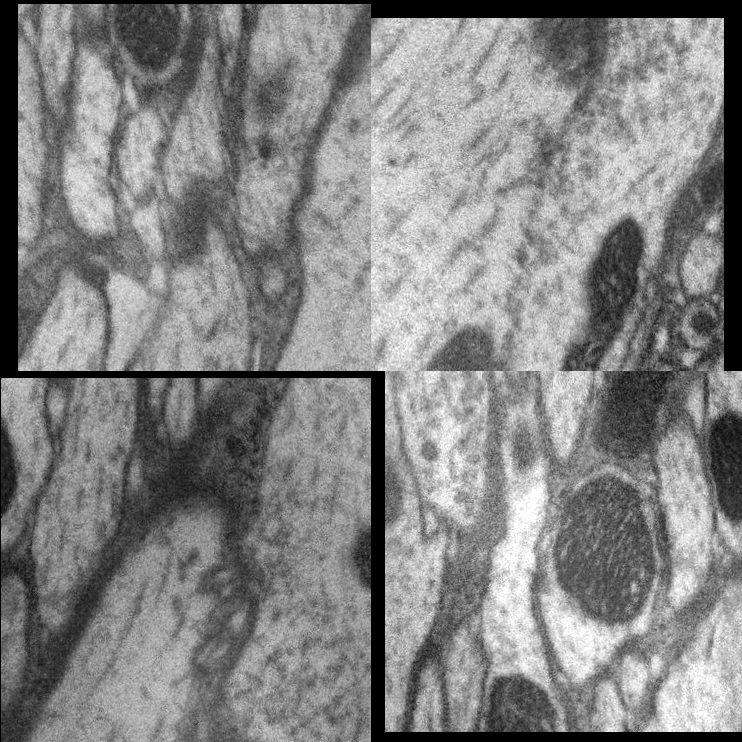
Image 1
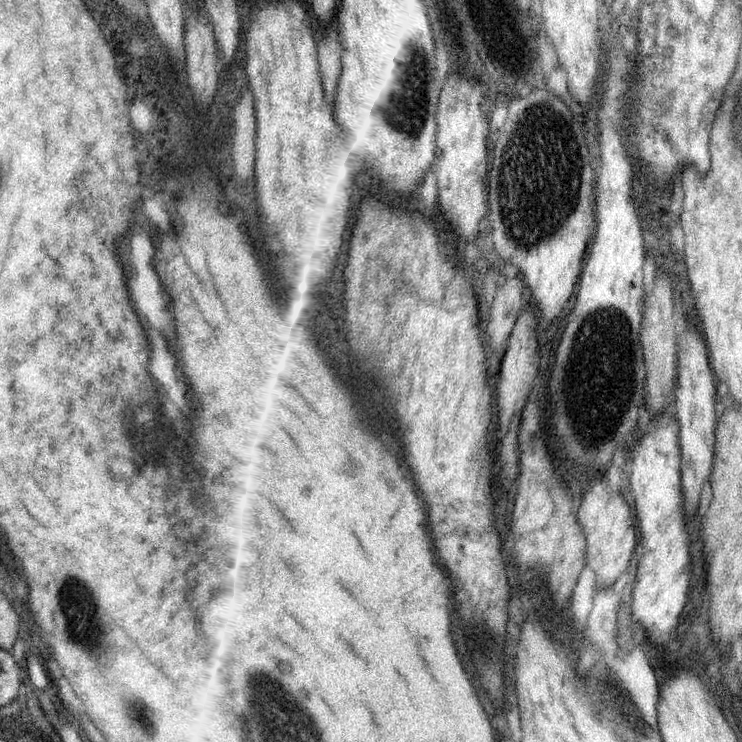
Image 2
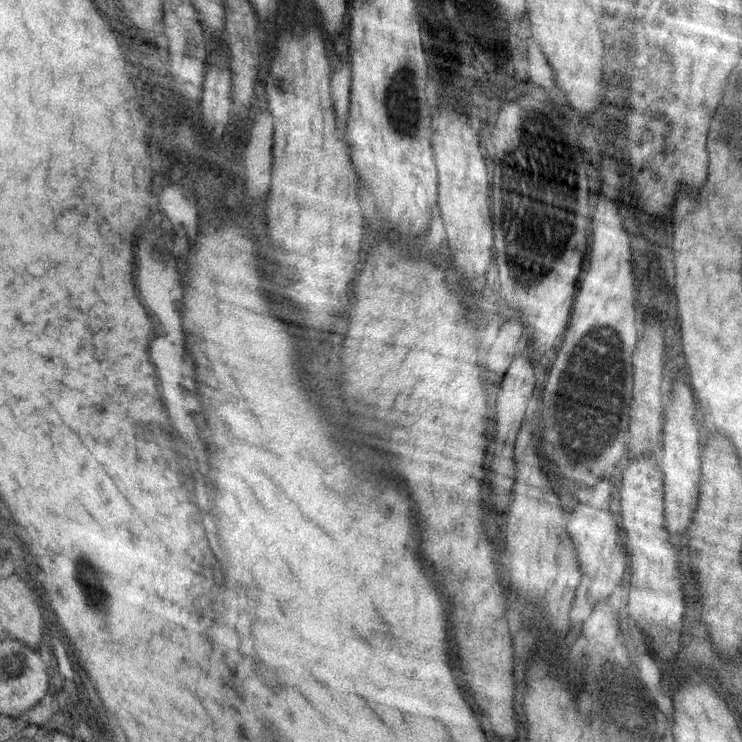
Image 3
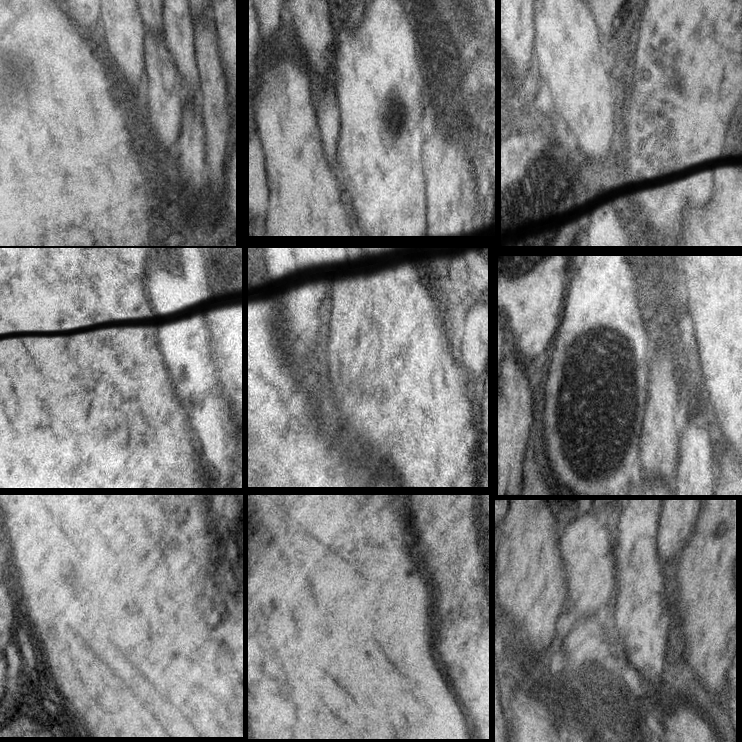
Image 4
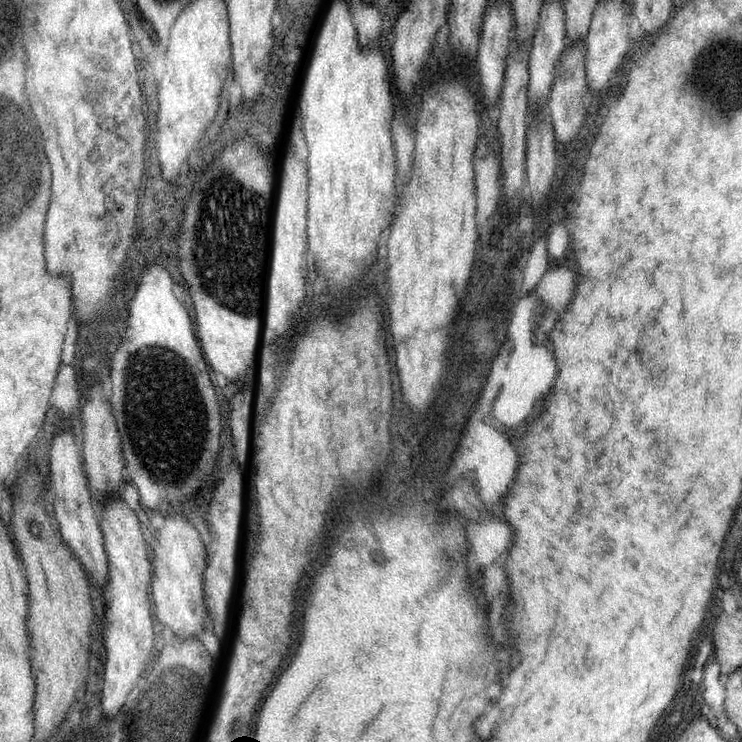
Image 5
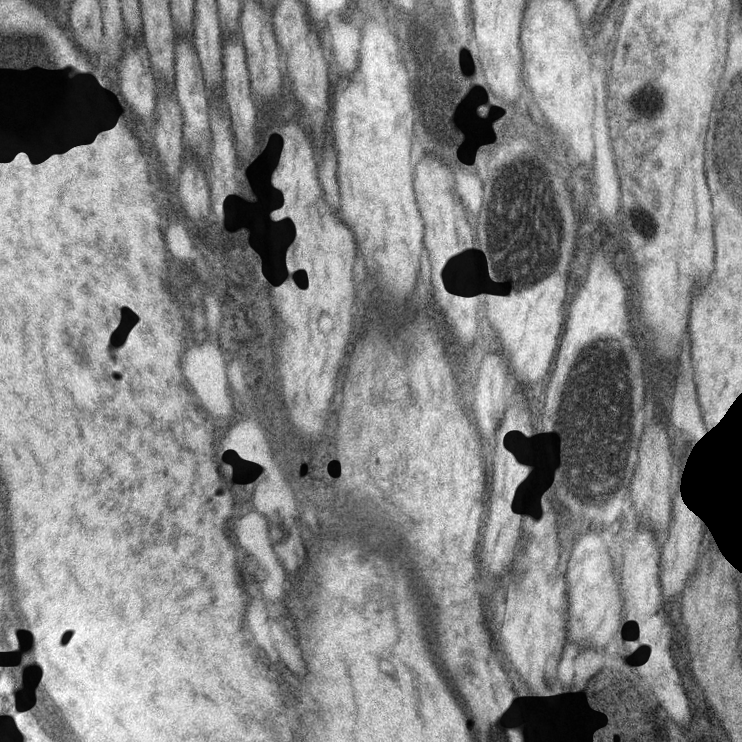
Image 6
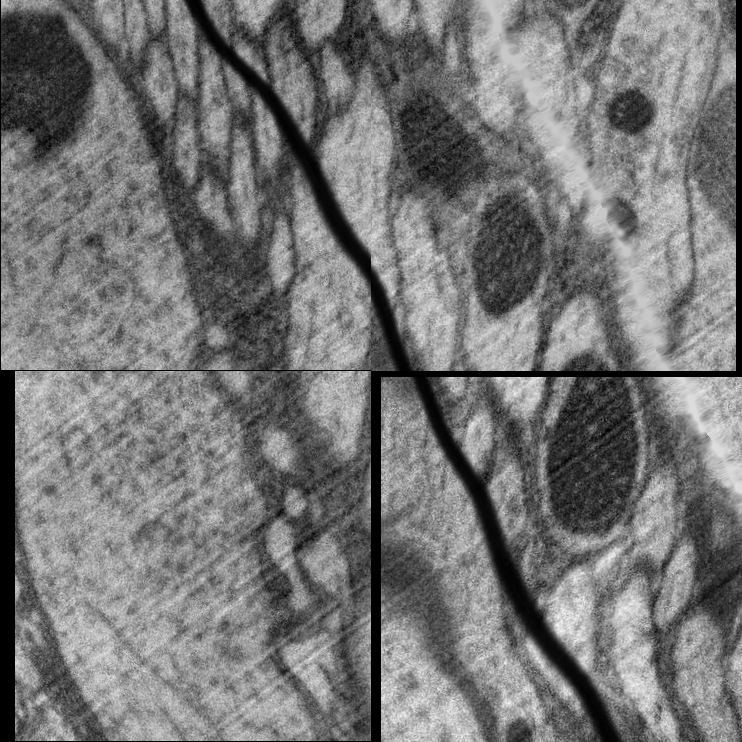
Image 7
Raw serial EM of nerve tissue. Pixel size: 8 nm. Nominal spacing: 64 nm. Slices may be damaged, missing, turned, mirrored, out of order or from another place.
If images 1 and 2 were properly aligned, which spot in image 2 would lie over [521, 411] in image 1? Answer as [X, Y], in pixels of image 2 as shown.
[615, 26]

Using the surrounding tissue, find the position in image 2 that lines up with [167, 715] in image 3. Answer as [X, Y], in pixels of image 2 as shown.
[153, 716]

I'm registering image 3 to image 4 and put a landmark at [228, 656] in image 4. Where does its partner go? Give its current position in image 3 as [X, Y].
[232, 671]

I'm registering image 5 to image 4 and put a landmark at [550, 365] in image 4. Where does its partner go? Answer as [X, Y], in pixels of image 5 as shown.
[208, 376]

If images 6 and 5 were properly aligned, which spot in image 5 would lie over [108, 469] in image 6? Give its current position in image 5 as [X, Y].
[633, 485]

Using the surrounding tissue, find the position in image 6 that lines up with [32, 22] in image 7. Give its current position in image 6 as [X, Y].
[13, 38]

